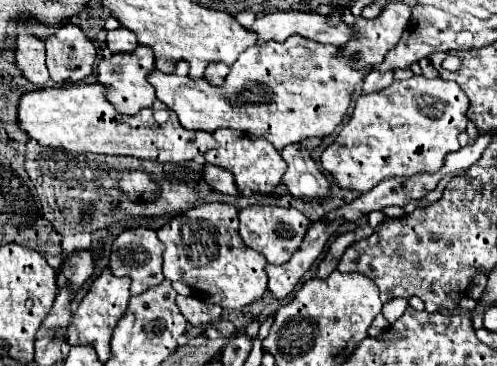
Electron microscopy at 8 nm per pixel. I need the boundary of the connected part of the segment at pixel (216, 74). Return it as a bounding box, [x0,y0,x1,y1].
[205,64,229,84]

